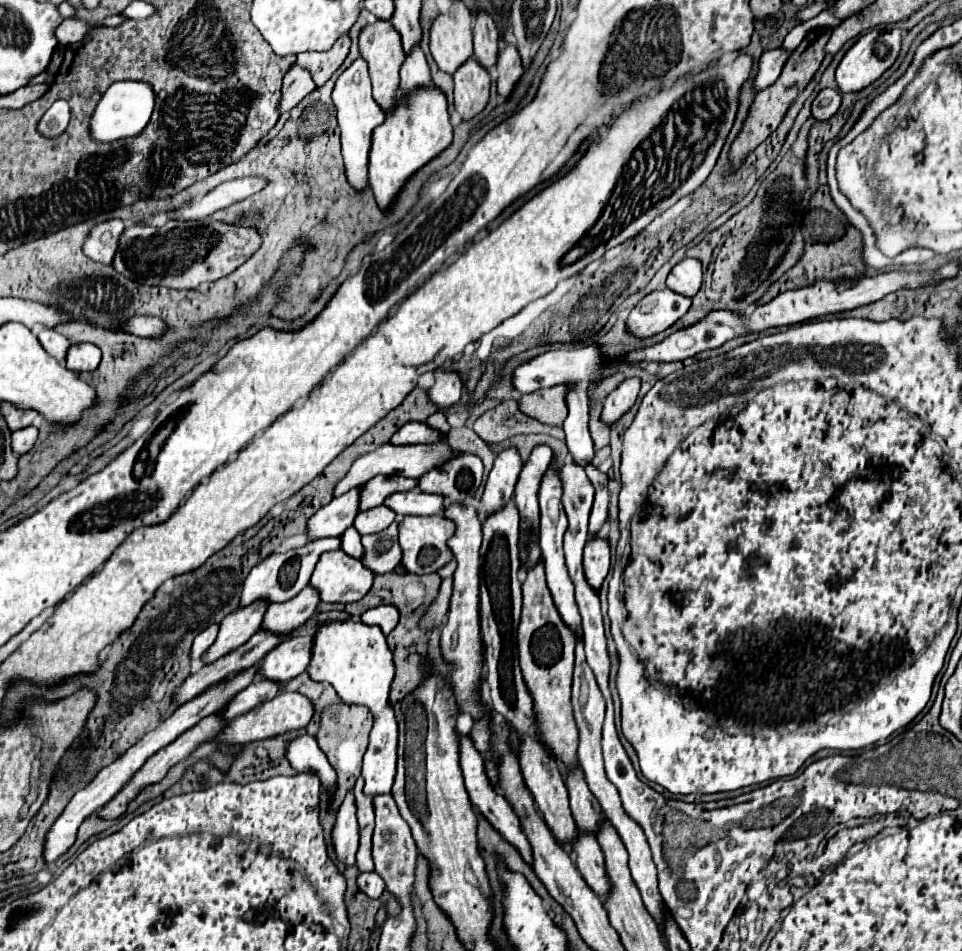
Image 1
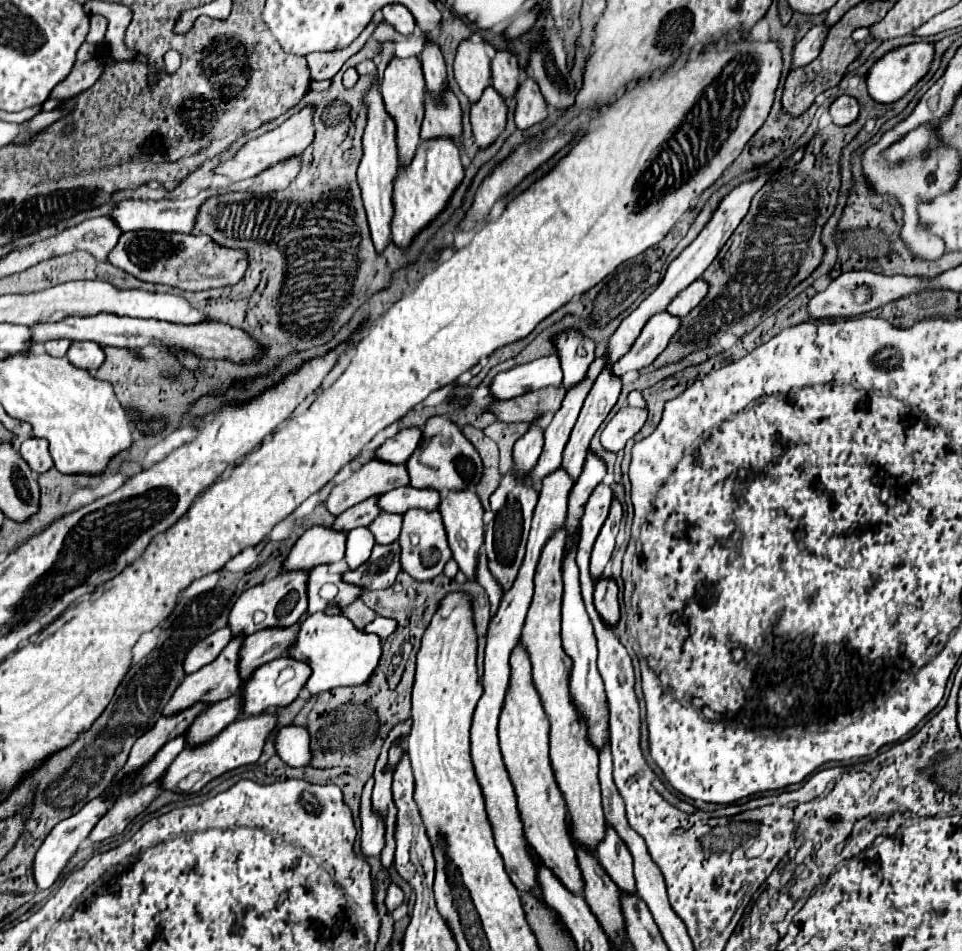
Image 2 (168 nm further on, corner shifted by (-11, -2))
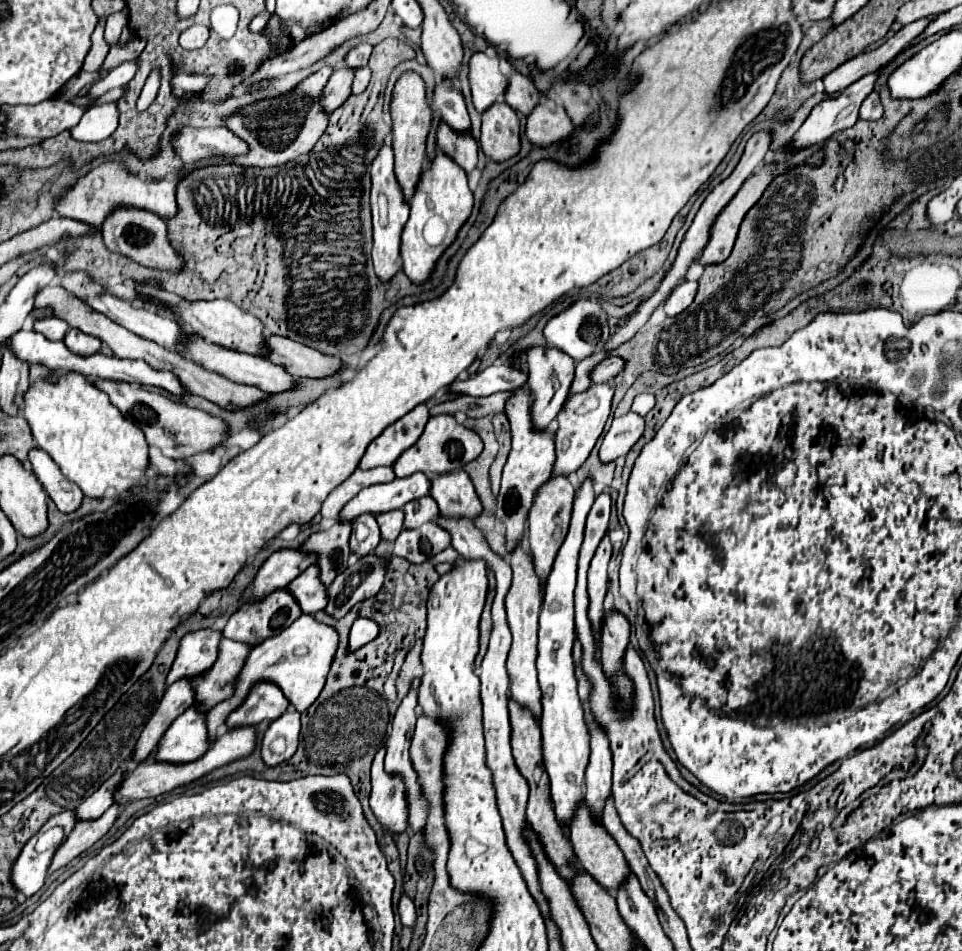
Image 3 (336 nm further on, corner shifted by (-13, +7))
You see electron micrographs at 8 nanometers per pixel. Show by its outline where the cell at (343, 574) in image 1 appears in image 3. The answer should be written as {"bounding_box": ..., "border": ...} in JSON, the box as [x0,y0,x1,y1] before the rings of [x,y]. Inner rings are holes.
{"bounding_box":[287,565,327,615],"border":[[[313,565],[307,571],[303,571],[303,575],[295,577],[287,591],[295,597],[305,615],[313,615],[327,605],[325,587],[323,583],[319,583],[319,571],[315,571]]]}

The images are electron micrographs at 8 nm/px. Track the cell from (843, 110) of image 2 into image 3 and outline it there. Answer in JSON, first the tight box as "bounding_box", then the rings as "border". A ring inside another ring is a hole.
{"bounding_box":[859,91,883,119],"border":[[[873,91],[863,103],[861,103],[861,111],[859,117],[861,119],[879,119],[883,115],[883,105],[879,101],[879,95]]]}

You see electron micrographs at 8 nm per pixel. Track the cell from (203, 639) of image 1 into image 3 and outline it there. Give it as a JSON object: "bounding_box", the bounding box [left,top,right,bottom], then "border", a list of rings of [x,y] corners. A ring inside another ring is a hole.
{"bounding_box":[165,629,221,687],"border":[[[215,629],[187,633],[179,645],[179,653],[167,675],[165,687],[173,685],[179,679],[193,679],[207,671],[215,663],[219,639],[221,633]]]}

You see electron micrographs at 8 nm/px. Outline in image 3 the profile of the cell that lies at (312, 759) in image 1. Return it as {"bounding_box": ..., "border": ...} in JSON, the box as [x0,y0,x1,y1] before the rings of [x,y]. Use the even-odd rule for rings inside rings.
{"bounding_box":[261,711,301,767],"border":[[[287,711],[279,719],[275,719],[275,723],[271,723],[265,731],[261,741],[261,759],[267,767],[277,767],[297,751],[301,731],[299,717],[301,715],[297,711]]]}

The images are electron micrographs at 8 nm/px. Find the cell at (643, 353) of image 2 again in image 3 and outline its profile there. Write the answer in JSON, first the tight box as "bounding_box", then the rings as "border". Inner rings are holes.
{"bounding_box":[589,357,623,383],"border":[[[607,357],[589,371],[589,379],[591,383],[605,383],[605,381],[611,381],[621,369],[623,369],[623,359]]]}

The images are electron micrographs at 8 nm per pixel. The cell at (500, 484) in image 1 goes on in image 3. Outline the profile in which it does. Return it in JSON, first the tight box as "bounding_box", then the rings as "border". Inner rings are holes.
{"bounding_box":[527,345,575,429],"border":[[[533,345],[527,349],[527,365],[529,365],[527,385],[531,387],[531,395],[533,395],[533,409],[531,409],[533,421],[537,429],[545,429],[557,417],[563,403],[567,401],[569,387],[575,377],[575,361],[563,351],[555,349],[553,345],[545,345],[545,347]]]}

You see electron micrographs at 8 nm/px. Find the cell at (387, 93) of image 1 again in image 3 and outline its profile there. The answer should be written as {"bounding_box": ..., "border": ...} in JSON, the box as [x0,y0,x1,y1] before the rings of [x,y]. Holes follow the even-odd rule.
{"bounding_box":[391,73,431,203],"border":[[[403,73],[401,79],[395,85],[393,91],[393,101],[391,101],[391,117],[393,117],[393,153],[395,153],[395,177],[401,187],[405,203],[411,201],[417,183],[421,179],[423,163],[425,163],[425,143],[427,143],[427,133],[431,129],[431,109],[427,107],[425,99],[425,83],[417,73]]]}

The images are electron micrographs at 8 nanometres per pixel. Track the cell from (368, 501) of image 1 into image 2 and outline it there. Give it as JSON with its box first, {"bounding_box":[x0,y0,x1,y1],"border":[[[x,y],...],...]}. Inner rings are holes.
{"bounding_box":[333,496,381,532],"border":[[[371,496],[371,498],[363,500],[363,502],[359,502],[359,504],[355,504],[353,508],[349,508],[343,514],[337,516],[333,528],[337,526],[339,530],[349,532],[349,530],[353,530],[357,526],[369,526],[381,512],[377,502],[379,502],[379,496]]]}

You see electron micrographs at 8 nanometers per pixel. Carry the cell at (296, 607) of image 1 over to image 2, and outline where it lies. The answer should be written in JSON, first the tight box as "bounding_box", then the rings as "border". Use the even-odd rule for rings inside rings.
{"bounding_box":[241,612,307,680],"border":[[[307,612],[301,616],[299,622],[285,628],[263,628],[251,634],[245,640],[245,648],[241,648],[241,678],[245,680],[253,670],[263,666],[269,660],[285,656],[299,634],[299,624],[305,620]]]}

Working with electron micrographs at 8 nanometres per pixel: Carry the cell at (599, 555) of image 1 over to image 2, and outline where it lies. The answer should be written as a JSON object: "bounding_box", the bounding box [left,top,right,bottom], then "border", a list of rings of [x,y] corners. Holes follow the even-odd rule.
{"bounding_box":[595,578,619,626],"border":[[[597,578],[595,580],[595,608],[601,618],[615,626],[619,620],[619,602],[617,602],[617,584],[613,578]]]}

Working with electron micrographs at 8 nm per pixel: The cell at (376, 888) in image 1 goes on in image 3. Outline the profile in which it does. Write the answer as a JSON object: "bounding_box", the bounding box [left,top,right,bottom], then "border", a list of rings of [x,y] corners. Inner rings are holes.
{"bounding_box":[399,895,417,929],"border":[[[403,895],[401,901],[399,901],[399,917],[401,917],[401,923],[405,927],[411,927],[413,929],[415,921],[417,921],[417,911],[415,911],[413,901],[407,895]]]}

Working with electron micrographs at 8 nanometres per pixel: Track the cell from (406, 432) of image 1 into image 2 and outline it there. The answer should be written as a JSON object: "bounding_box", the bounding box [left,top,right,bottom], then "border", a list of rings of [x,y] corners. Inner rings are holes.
{"bounding_box":[377,428,423,462],"border":[[[405,428],[397,432],[393,438],[385,440],[385,444],[377,450],[377,458],[385,462],[407,462],[409,456],[415,452],[423,438],[423,432],[419,428]]]}

